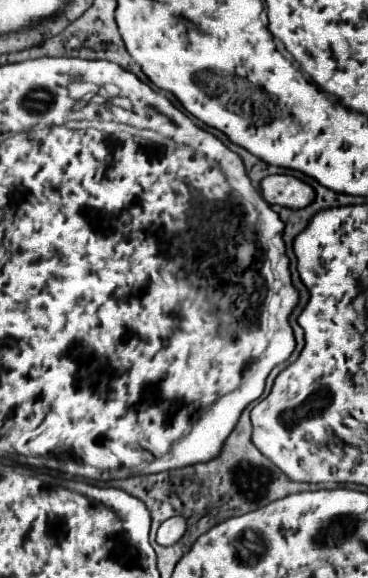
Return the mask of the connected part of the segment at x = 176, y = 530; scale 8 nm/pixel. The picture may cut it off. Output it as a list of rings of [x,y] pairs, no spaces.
[[[170,517],[160,525],[160,529],[156,533],[156,541],[160,545],[174,545],[182,539],[184,533],[186,533],[186,519],[184,517]]]

